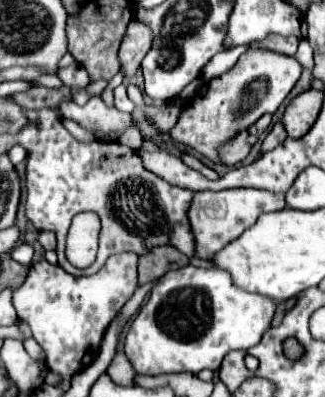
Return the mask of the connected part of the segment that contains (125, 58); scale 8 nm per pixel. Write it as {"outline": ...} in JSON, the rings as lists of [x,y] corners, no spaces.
{"outline":[[[132,20],[128,24],[128,30],[120,44],[120,64],[126,76],[134,76],[134,72],[140,68],[142,56],[146,56],[148,50],[152,48],[152,40],[154,34],[144,22]]]}

